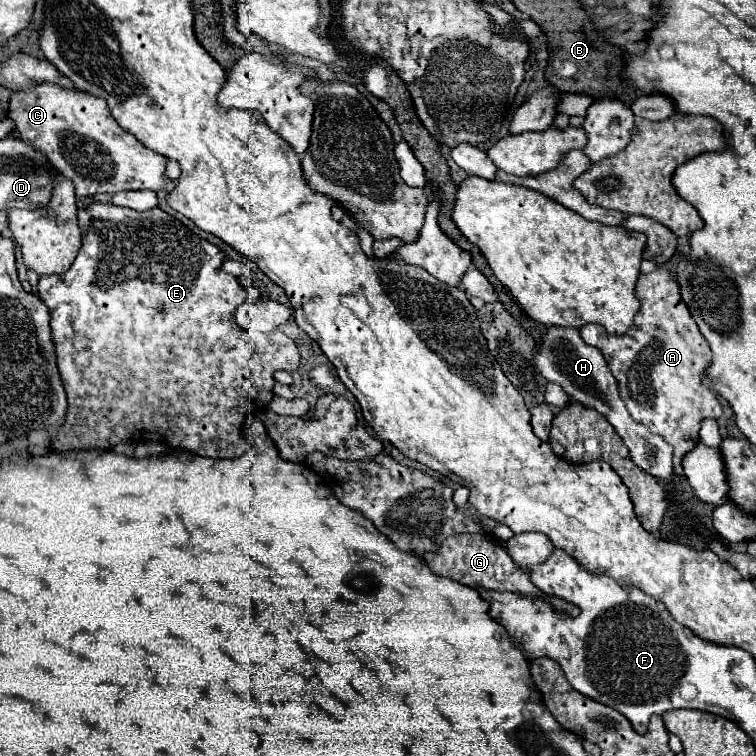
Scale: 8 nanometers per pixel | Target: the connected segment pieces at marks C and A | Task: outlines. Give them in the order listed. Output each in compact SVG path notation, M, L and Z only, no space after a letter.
M40 82L34 84L34 88L12 94L10 118L20 136L36 150L44 152L60 174L74 182L76 196L94 196L102 192L116 194L122 190L156 192L168 184L168 178L164 176L168 158L148 150L132 134L120 130L108 112L106 100L88 92Z
M658 268L642 274L636 282L636 296L640 310L628 334L612 336L598 324L586 324L580 328L580 336L604 354L632 418L674 446L674 472L682 474L684 454L698 444L700 422L722 414L716 394L702 386L704 370L710 364L710 348L684 306L680 286L668 270Z

